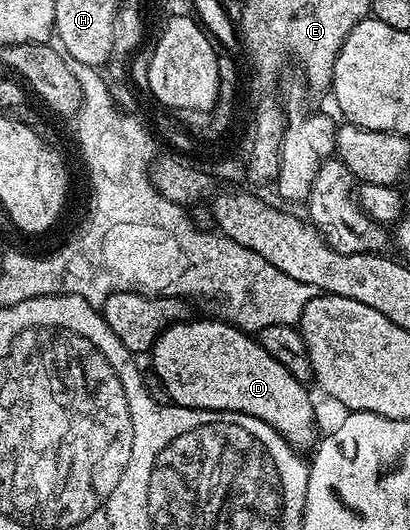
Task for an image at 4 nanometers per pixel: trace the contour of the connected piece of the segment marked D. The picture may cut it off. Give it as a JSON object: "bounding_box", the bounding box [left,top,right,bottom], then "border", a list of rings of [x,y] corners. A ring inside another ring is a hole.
{"bounding_box":[151,317,319,449],"border":[[[193,317],[188,321],[173,323],[170,327],[166,327],[153,343],[151,371],[159,377],[165,386],[165,390],[170,394],[172,402],[178,407],[192,407],[203,411],[242,411],[251,417],[259,417],[259,421],[267,421],[267,425],[271,425],[271,429],[279,432],[289,442],[290,447],[302,449],[301,447],[310,446],[309,448],[312,448],[318,442],[319,430],[317,431],[317,423],[313,420],[313,399],[309,396],[308,391],[310,388],[299,382],[295,377],[291,377],[291,373],[287,369],[283,369],[283,365],[279,365],[279,361],[275,361],[271,357],[271,353],[267,353],[267,349],[263,349],[252,334],[242,331],[240,327],[232,322],[229,323],[220,323],[217,319],[196,319],[196,317]]]}

